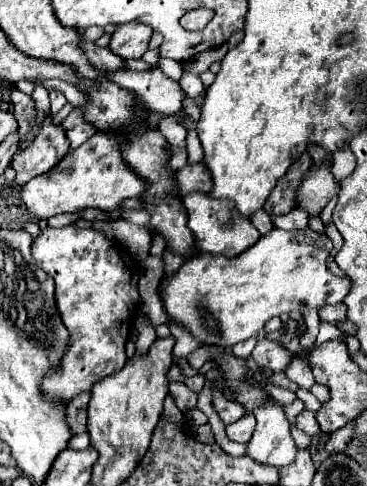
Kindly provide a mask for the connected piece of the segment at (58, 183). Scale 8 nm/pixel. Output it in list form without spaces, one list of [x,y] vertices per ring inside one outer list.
[[[98,130],[90,142],[84,142],[78,150],[70,150],[70,154],[54,170],[32,178],[18,192],[20,202],[24,202],[26,210],[34,218],[48,220],[56,214],[80,212],[84,208],[114,210],[124,200],[140,196],[146,190],[146,184],[124,164],[118,150],[118,140],[120,134],[104,134]]]

